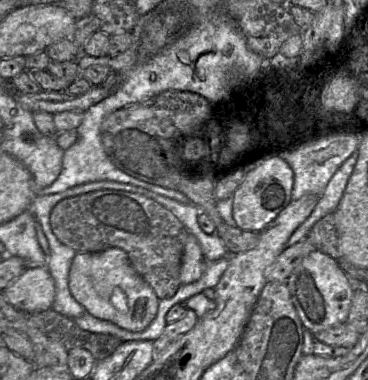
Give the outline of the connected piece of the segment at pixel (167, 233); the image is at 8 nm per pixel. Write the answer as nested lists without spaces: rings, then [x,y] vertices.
[[[112,189],[69,197],[54,206],[50,225],[56,238],[76,252],[100,252],[113,247],[124,250],[159,300],[171,298],[181,285],[181,259],[189,232],[169,209],[151,198]]]

